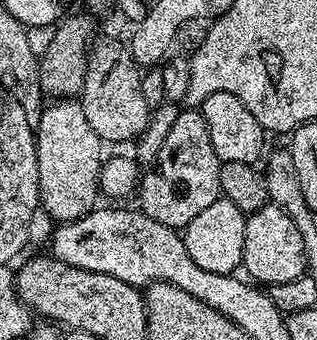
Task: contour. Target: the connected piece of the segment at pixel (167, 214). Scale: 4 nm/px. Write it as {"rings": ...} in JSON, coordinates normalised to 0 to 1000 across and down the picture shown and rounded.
{"rings":[[[574,318],[552,362],[539,362],[539,385],[527,385],[527,409],[514,409],[514,432],[502,432],[502,456],[442,512],[445,624],[489,644],[489,656],[580,679],[615,632],[666,609],[666,597],[700,588],[691,550],[697,479],[678,456],[678,432],[666,432],[666,397],[653,397],[640,338],[618,318]]]}

